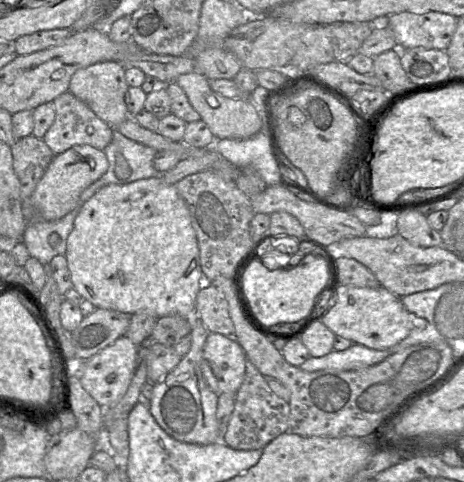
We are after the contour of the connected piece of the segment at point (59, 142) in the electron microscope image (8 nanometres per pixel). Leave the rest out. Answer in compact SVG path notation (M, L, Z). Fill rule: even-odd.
M67 91L52 102L55 110L55 120L48 129L43 141L55 154L61 154L76 145L90 145L104 150L113 137L113 127L101 120L84 102Z

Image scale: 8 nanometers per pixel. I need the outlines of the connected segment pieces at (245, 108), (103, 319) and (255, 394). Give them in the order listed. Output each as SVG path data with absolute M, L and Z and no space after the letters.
M200 71L182 74L174 82L185 91L192 107L208 125L215 139L246 139L262 128L257 107L249 98L232 99L215 92L210 87L208 78Z
M96 308L71 332L76 357L89 359L125 335L133 314Z
M247 359L244 380L236 392L234 410L223 436L223 442L235 450L263 449L273 439L288 431L289 415L289 402L270 389L266 378Z

